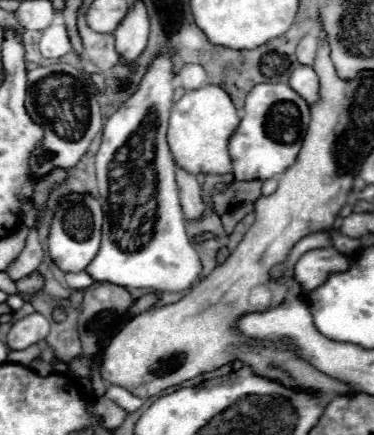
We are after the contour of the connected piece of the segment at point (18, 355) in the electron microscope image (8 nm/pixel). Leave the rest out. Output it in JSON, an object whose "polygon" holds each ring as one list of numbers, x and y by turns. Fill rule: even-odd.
{"polygon":[[33,344,33,346,25,348,25,350,9,352,9,358,7,360,13,362,13,364,25,364,25,366,29,366,41,354,41,350,43,350,43,344]]}

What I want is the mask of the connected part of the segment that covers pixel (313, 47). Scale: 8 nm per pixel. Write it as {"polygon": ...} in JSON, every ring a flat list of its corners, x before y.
{"polygon":[[307,34,299,46,297,46,297,60,301,64,307,64,311,66,313,60,315,60,315,54,317,54,317,48,319,48,319,38,315,34]]}

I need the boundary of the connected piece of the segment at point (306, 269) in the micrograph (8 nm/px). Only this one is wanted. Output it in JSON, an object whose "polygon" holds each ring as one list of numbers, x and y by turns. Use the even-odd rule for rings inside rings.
{"polygon":[[333,246,309,250,295,264,295,278,303,286,303,296,321,286,327,280,327,274,345,270,349,266,349,258,337,252]]}

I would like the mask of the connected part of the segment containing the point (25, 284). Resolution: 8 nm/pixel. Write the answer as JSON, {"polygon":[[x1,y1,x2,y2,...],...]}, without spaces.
{"polygon":[[33,272,33,274,27,276,27,278,17,280,17,288,19,288,21,292,27,292,27,294,35,294,35,292,39,292,41,286,43,286,43,276,37,274,37,272]]}

